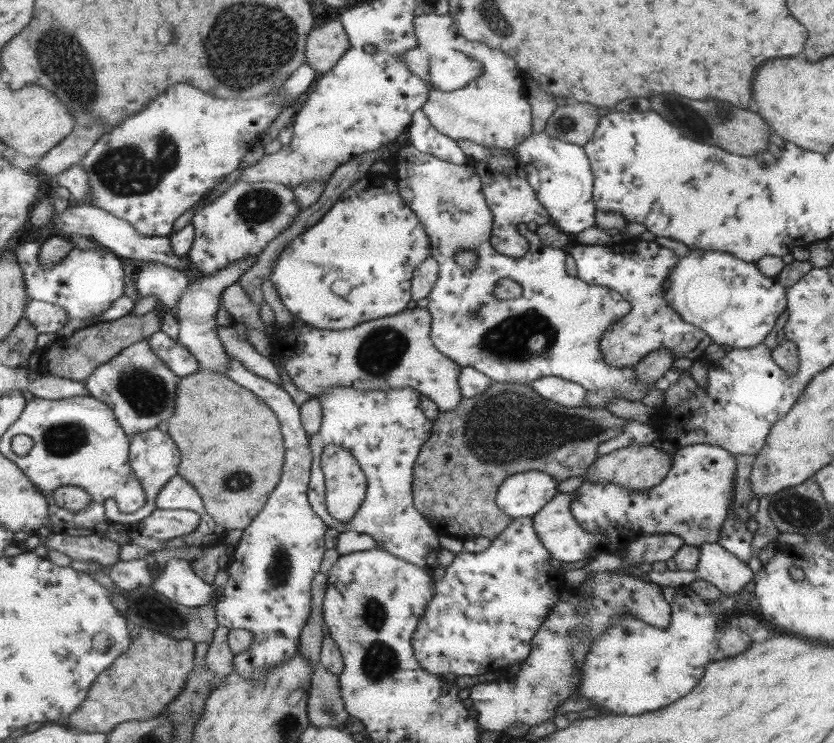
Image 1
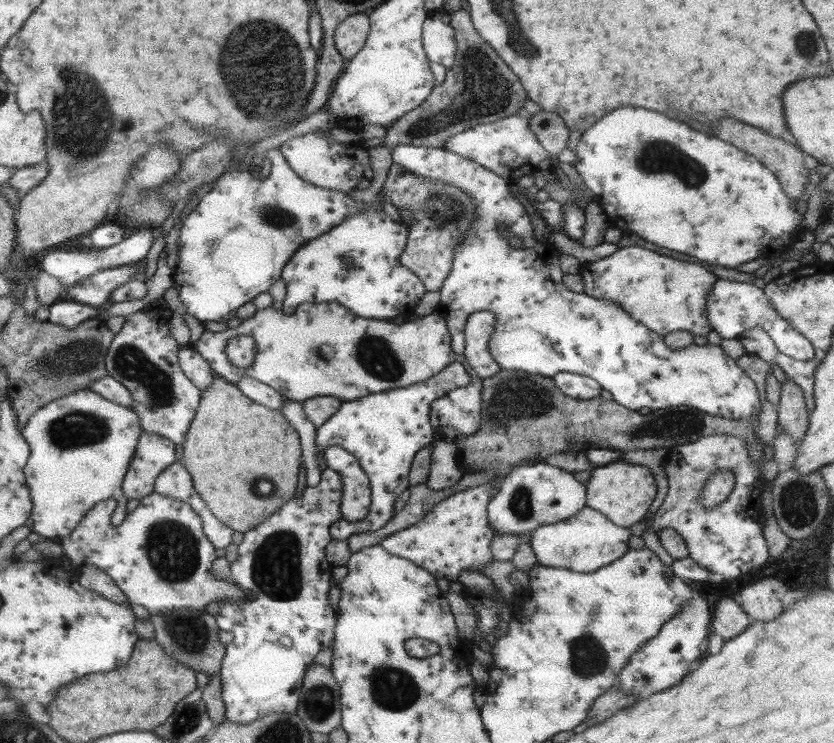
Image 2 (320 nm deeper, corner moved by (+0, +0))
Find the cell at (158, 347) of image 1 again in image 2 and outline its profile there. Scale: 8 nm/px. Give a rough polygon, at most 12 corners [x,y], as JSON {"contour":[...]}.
{"contour":[[191,345],[180,346],[182,372],[202,391],[213,385],[212,368]]}

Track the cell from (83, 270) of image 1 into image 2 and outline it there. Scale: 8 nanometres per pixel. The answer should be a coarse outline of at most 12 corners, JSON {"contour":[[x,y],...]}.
{"contour":[[152,231],[87,252],[54,250],[42,267],[62,291],[101,270],[146,260]]}

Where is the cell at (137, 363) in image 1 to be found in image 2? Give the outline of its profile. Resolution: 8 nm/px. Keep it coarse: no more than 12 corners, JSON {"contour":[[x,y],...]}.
{"contour":[[170,308],[127,315],[105,357],[143,432],[183,444],[201,390]]}

